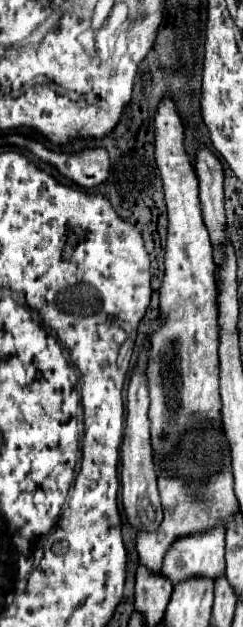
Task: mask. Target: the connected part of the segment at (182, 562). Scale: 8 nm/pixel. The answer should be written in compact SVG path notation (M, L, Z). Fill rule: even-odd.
M211 528L203 536L185 536L171 546L163 562L163 576L177 586L189 578L225 576L225 532Z

